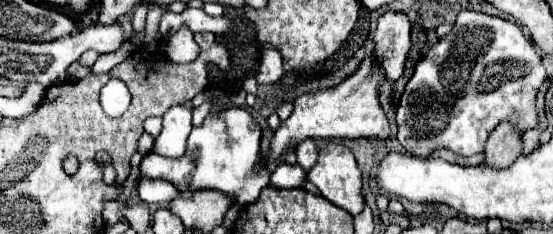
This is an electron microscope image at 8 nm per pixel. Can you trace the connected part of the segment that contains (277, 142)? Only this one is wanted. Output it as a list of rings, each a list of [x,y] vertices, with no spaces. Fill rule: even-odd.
[[[367,54],[357,70],[333,88],[317,88],[293,100],[291,116],[277,128],[271,142],[271,158],[293,150],[305,138],[389,138],[389,122],[379,102],[379,86],[385,82],[383,66],[375,54]]]

